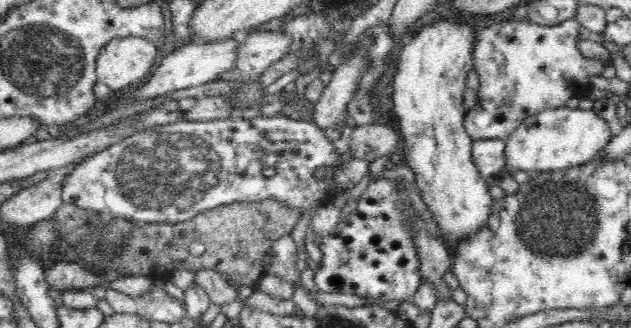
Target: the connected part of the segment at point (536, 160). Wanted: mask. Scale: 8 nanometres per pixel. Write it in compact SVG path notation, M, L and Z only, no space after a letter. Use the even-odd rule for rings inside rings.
M564 106L541 111L525 118L507 137L504 170L509 171L510 175L517 171L536 174L581 166L595 159L609 143L612 135L607 122L592 110L583 111Z

